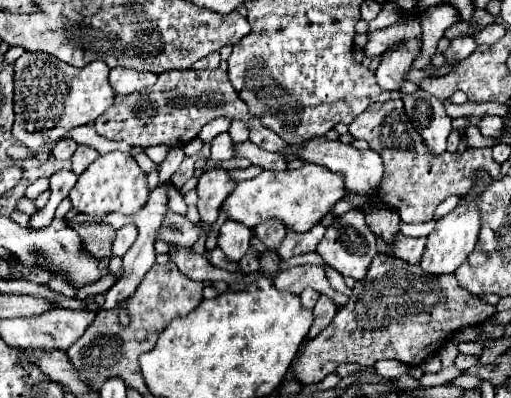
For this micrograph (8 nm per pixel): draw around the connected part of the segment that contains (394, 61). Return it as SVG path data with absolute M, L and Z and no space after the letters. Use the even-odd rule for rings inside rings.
M420 39L396 41L382 55L380 67L375 72L378 87L382 87L382 91L400 91L402 83L406 81L406 73L412 69L412 63L418 57L420 49Z

